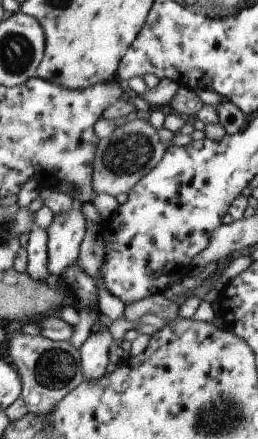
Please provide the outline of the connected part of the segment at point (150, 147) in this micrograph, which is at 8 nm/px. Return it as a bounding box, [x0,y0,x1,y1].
[93,115,168,197]

